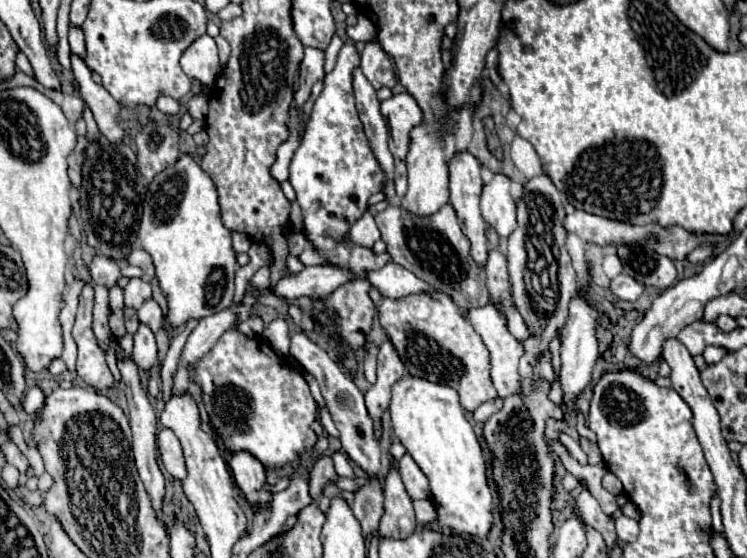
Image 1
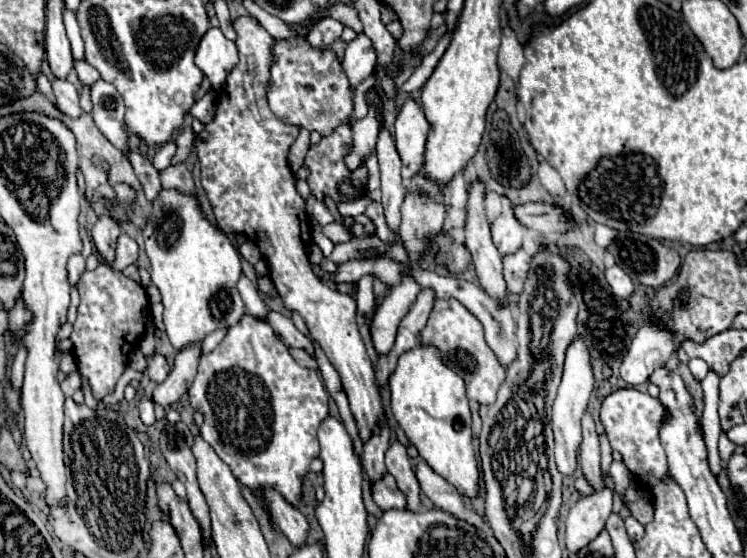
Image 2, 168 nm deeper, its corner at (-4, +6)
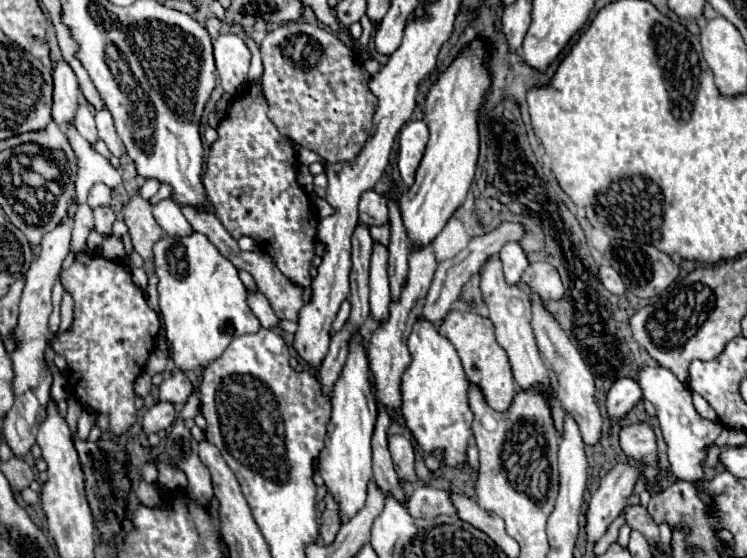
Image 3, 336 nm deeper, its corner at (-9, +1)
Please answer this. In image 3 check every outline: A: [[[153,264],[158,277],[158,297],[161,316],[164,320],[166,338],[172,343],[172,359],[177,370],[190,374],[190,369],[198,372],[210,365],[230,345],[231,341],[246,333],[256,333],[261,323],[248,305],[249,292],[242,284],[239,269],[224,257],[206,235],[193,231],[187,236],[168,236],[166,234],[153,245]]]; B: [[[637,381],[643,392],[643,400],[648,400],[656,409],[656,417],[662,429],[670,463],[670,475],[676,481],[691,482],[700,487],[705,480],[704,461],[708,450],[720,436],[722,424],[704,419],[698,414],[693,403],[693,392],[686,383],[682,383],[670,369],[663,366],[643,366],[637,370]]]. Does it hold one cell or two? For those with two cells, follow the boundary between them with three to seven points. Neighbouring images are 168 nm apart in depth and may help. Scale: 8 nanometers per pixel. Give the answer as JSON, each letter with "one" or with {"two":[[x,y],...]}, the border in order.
{"A":"one","B":"one"}

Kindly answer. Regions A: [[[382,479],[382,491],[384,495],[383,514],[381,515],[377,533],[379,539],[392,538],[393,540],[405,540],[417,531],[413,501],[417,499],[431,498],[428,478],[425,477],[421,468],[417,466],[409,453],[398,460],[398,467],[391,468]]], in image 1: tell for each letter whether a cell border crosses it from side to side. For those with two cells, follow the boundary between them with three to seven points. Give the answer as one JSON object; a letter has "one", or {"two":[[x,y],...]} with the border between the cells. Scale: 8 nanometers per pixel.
{"A":{"two":[[395,468],[406,493],[413,500]]}}

